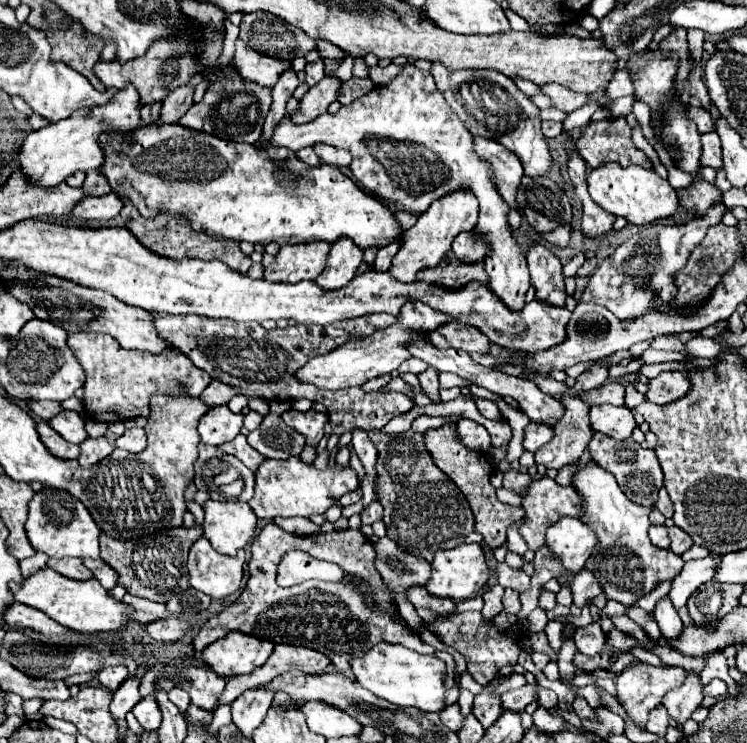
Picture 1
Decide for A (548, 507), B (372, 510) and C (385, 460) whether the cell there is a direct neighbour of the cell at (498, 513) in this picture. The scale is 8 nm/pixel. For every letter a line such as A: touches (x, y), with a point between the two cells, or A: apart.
A: touches (523, 511)
B: apart
C: touches (451, 480)

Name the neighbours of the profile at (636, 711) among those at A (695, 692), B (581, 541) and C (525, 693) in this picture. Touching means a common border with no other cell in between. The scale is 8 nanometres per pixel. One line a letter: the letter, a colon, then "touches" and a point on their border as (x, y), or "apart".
A: touches (672, 688)
B: apart
C: apart

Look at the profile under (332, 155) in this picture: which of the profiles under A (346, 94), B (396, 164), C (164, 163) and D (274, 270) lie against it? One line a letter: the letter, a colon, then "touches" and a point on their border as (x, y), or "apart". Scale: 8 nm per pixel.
A: apart
B: touches (338, 146)
C: touches (329, 164)
D: apart

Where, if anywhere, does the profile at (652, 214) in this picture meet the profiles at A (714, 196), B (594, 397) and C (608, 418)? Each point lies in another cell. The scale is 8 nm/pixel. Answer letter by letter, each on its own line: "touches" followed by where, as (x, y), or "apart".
A: touches (678, 196)
B: apart
C: apart

